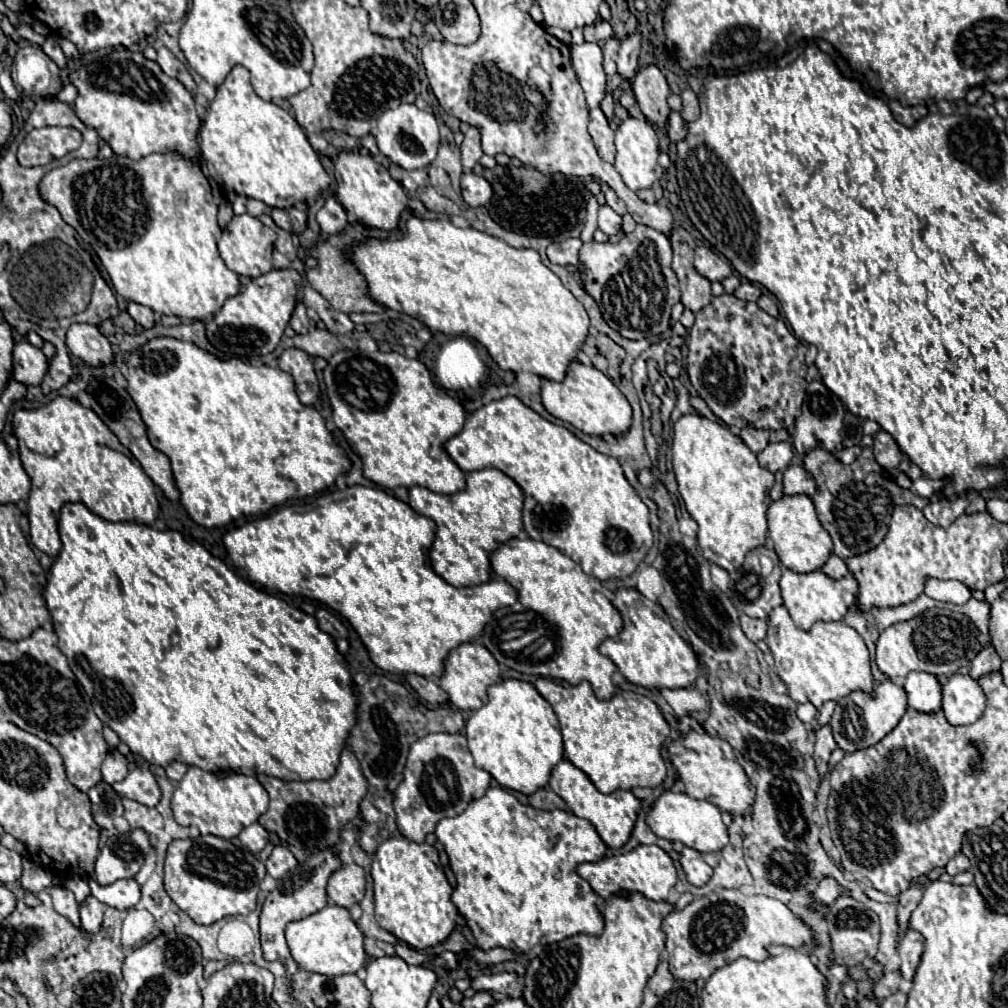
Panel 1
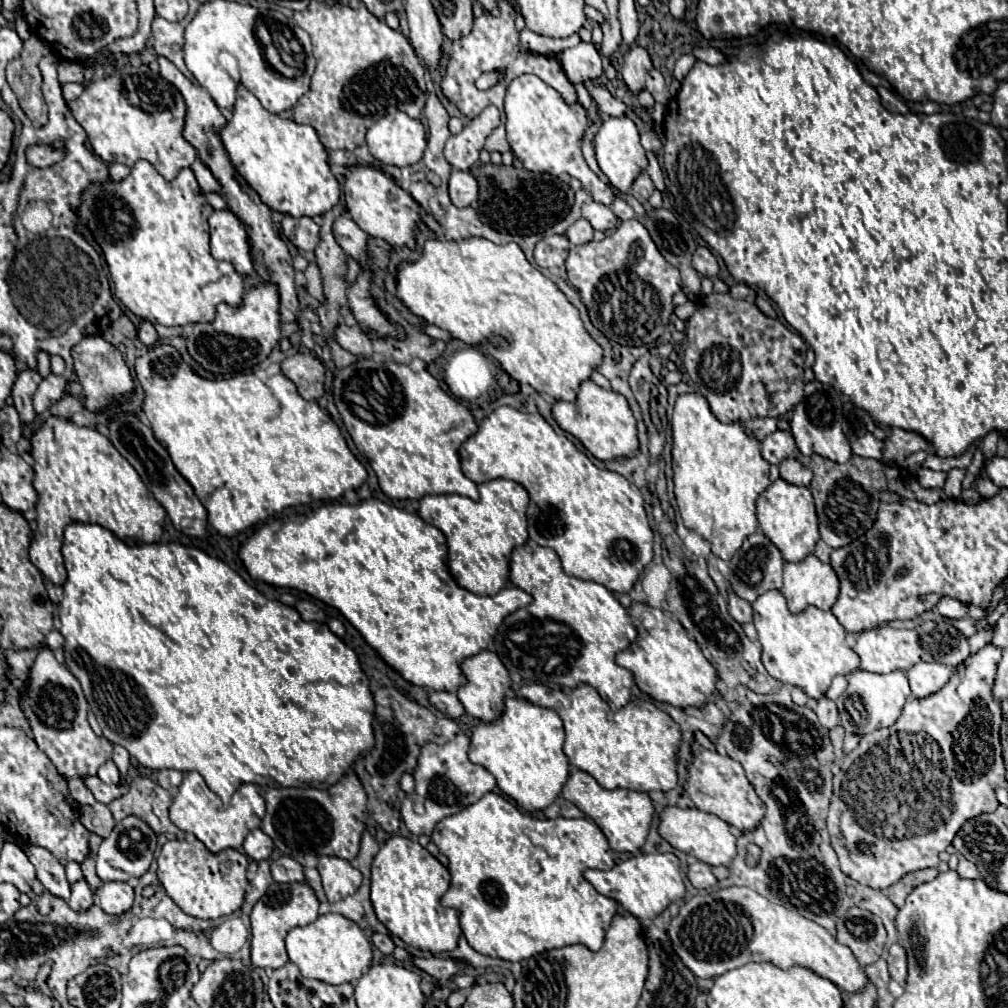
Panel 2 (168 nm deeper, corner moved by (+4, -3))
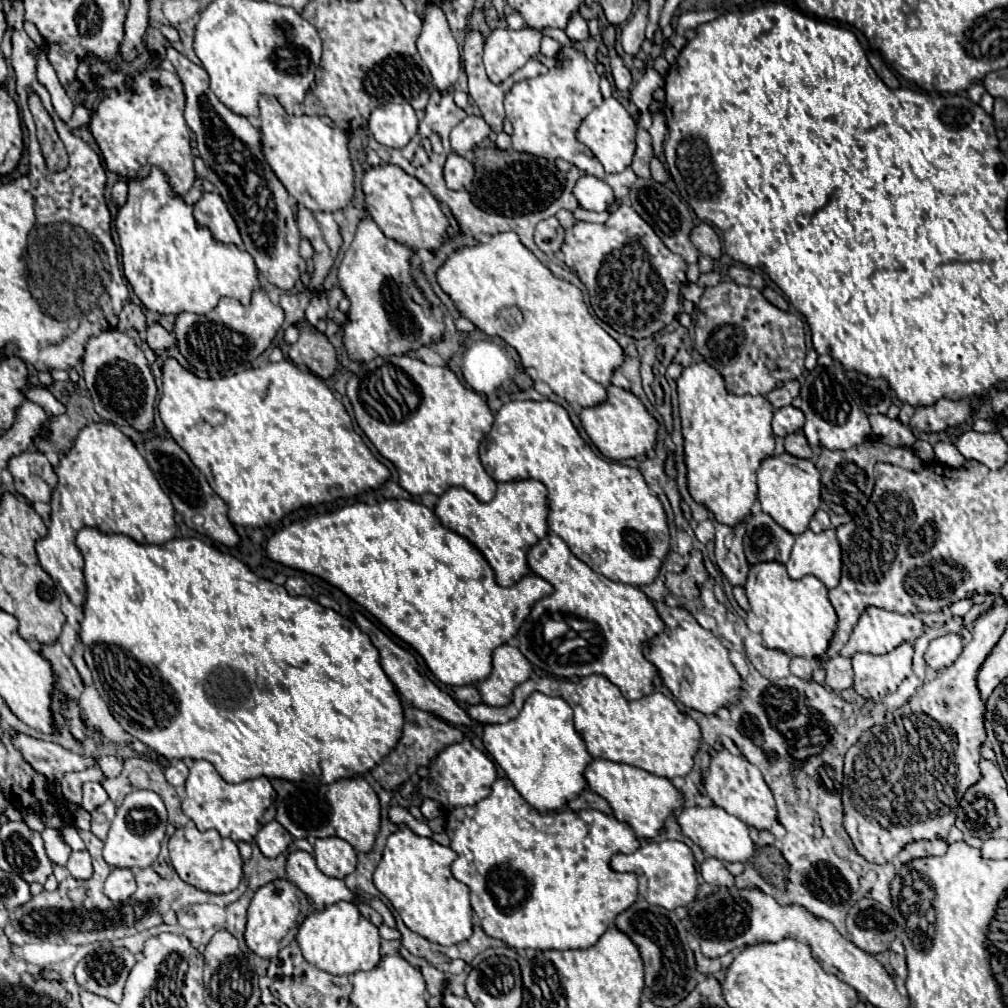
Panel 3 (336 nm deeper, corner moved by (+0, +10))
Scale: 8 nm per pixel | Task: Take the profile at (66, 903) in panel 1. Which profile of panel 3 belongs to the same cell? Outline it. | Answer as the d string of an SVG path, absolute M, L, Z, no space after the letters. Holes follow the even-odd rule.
M45 829L45 831L41 833L41 837L43 837L43 843L45 843L47 857L49 857L55 865L67 865L71 847L63 841L61 833L55 831L55 829Z

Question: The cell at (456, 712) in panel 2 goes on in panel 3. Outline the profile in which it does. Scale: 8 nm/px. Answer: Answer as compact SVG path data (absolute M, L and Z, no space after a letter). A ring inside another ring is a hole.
M475 685L455 687L453 693L455 693L455 699L461 701L461 703L465 703L465 705L477 705L477 703L481 703L481 697L479 697L479 691L475 689Z

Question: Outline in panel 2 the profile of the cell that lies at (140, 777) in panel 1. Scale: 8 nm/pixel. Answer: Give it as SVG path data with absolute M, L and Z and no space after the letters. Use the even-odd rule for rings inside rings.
M87 776L85 778L85 786L93 792L95 800L101 804L109 804L115 798L119 798L121 794L127 792L127 786L109 786L105 782L101 782L97 776Z

